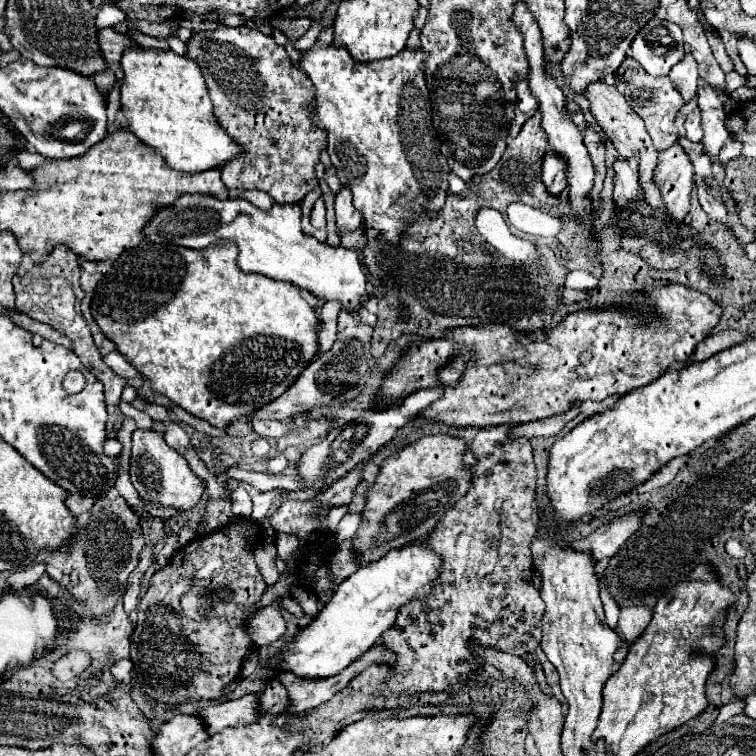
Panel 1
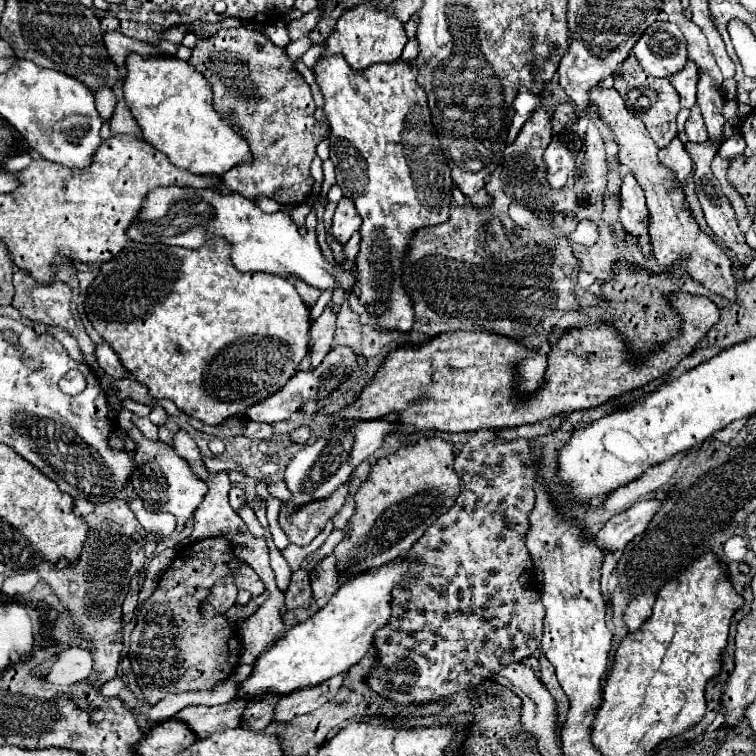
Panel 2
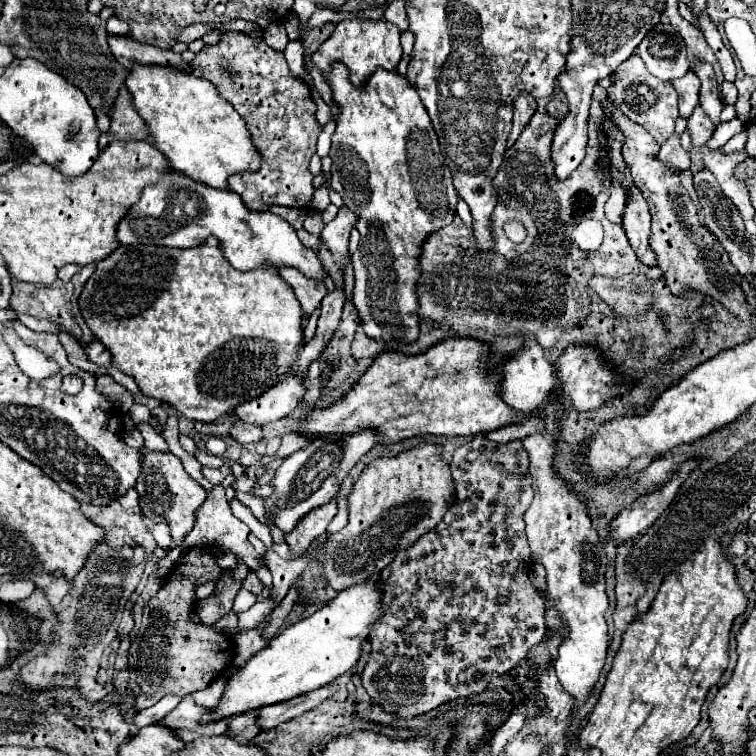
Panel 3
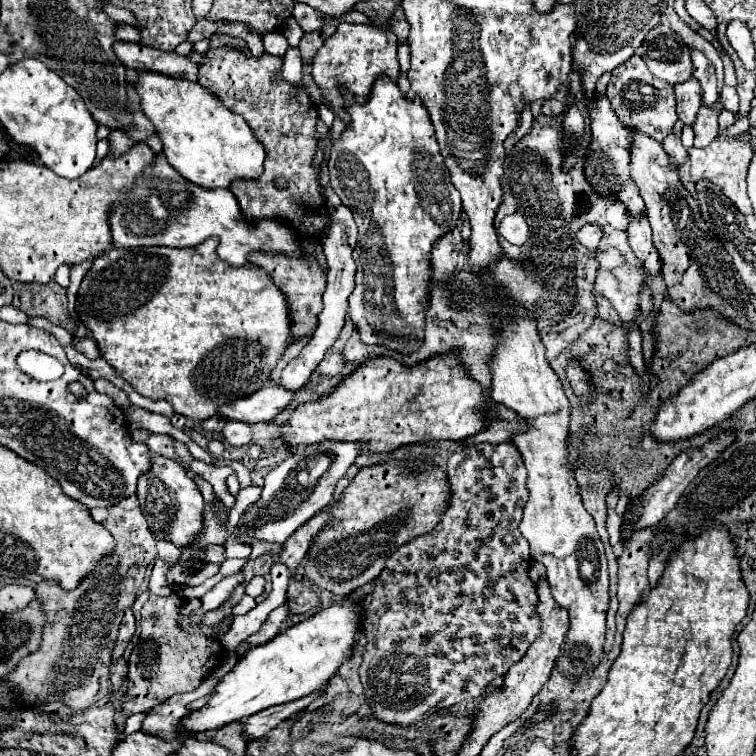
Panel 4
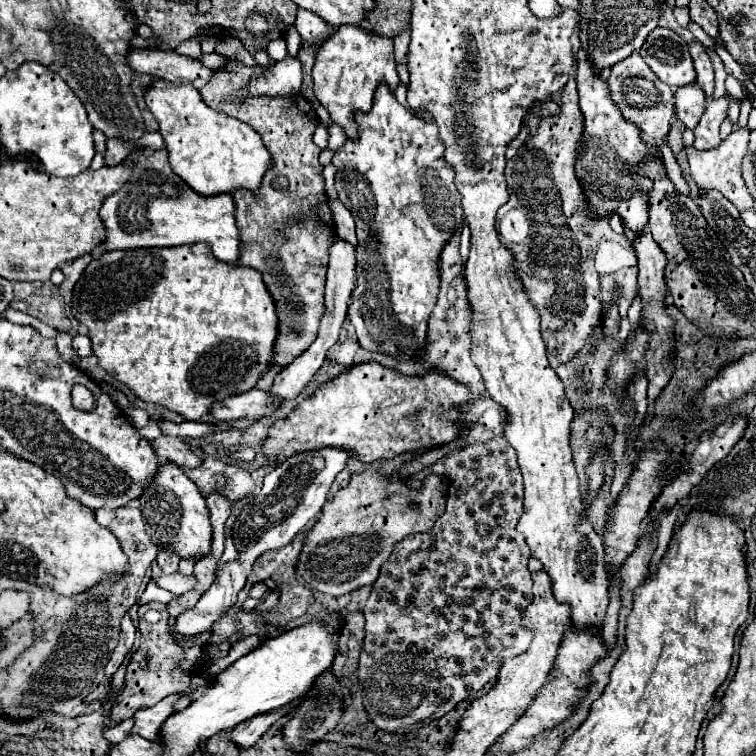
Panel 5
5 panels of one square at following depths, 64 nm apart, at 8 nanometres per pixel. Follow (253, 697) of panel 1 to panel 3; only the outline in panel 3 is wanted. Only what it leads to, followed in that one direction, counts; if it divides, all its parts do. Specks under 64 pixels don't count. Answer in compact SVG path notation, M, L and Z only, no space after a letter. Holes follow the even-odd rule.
M186 695L178 704L178 708L172 710L172 714L168 714L164 720L160 720L160 724L172 726L180 734L180 738L184 738L184 742L190 742L194 738L208 736L208 734L224 734L228 730L230 718L212 720L212 722L202 724L202 716L208 712L210 708L198 706L189 695Z

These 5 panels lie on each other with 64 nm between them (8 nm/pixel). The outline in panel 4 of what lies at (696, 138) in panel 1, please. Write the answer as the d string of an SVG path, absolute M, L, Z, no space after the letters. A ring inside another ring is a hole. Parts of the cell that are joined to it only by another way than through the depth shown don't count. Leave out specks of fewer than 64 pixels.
M700 106L696 120L692 124L694 130L694 146L704 148L718 136L718 110L708 110L708 106Z

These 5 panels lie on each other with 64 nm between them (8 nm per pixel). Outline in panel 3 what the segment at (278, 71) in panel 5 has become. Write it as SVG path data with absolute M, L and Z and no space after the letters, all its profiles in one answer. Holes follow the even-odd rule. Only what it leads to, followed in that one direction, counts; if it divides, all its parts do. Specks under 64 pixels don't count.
M292 40L288 42L286 50L284 50L284 56L288 60L288 66L290 70L298 76L298 78L304 78L306 70L304 70L304 44L302 40Z

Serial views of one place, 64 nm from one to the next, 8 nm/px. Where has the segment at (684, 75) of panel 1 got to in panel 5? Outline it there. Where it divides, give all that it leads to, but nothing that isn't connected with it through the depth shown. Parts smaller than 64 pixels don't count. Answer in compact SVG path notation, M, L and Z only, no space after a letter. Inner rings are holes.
M696 84L680 86L676 90L676 116L684 122L686 128L694 128L704 112L706 96Z

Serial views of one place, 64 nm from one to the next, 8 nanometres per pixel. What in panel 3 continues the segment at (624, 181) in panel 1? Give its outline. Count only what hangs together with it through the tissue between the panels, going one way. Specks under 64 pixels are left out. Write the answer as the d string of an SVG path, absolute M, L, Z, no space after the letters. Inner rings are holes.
M632 184L630 192L626 196L626 210L622 216L622 226L626 230L626 236L632 244L632 248L636 250L636 256L648 264L654 266L656 264L656 256L652 254L652 248L648 244L648 236L650 236L650 212L648 212L648 204L644 200L644 196L640 194L640 188Z

